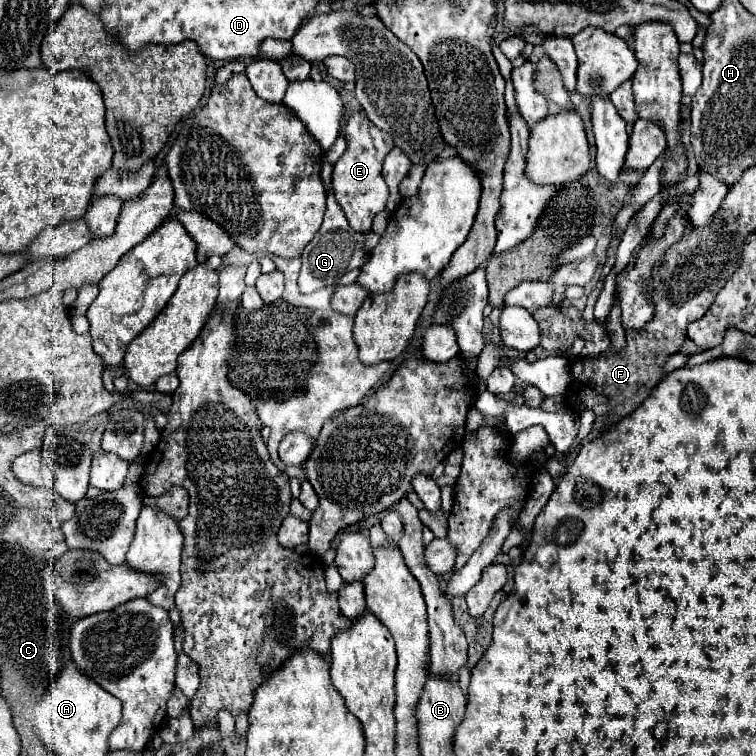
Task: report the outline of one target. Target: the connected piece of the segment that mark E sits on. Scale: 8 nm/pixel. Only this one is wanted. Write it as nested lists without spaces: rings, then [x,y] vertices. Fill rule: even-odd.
[[[362,111],[350,115],[344,127],[344,137],[346,137],[346,151],[334,165],[332,187],[336,201],[342,207],[350,225],[358,231],[366,231],[370,229],[374,215],[384,211],[388,201],[388,185],[382,179],[382,161],[386,153],[390,153],[390,149],[394,147],[394,141],[390,133],[378,129]]]

